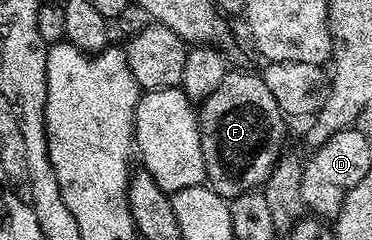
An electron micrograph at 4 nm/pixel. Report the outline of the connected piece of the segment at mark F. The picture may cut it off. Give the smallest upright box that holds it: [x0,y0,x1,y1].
[197,69,287,200]

